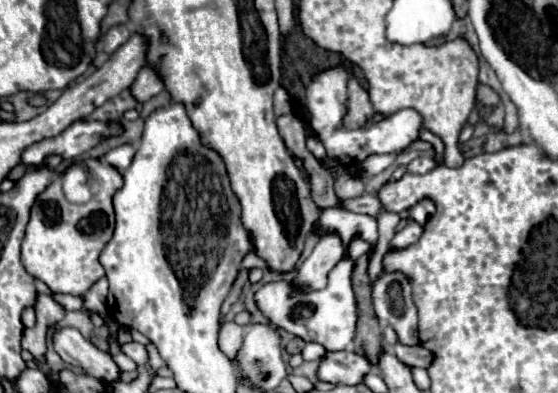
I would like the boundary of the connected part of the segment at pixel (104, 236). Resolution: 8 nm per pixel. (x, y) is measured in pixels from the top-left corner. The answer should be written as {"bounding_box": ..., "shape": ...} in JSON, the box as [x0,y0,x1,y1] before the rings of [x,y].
{"bounding_box":[21,160,123,296],"shape":[[[85,160],[85,166],[97,180],[93,198],[87,204],[67,202],[61,190],[61,178],[55,178],[33,204],[21,252],[23,266],[31,276],[43,280],[51,292],[73,296],[83,296],[105,276],[105,270],[99,264],[99,252],[113,236],[115,214],[111,198],[123,184],[123,176],[109,164]]]}

